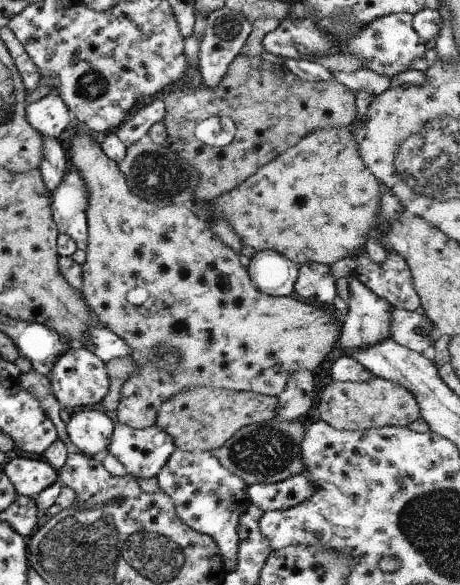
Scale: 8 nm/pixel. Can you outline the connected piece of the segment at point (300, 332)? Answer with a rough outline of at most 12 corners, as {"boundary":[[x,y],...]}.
{"boundary":[[84,131],[82,296],[139,366],[116,422],[193,387],[277,397],[343,317],[253,284],[189,205]]}

